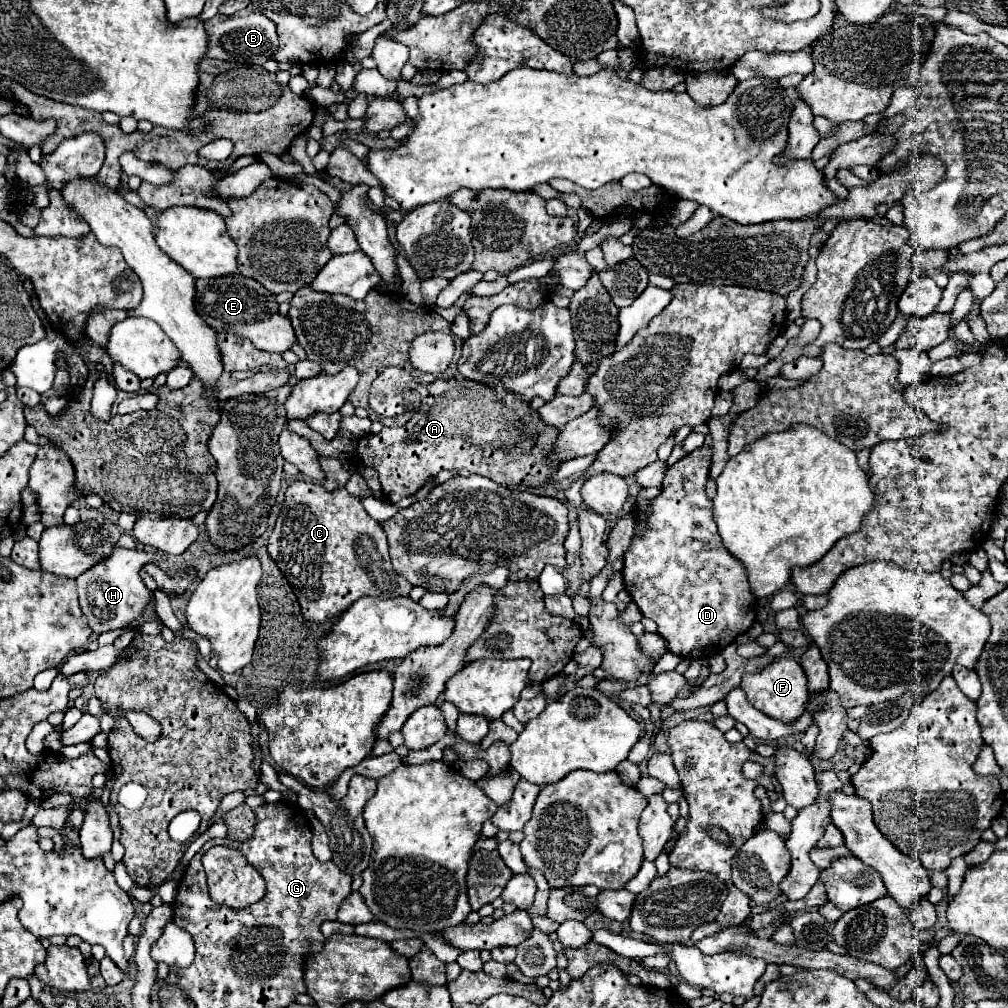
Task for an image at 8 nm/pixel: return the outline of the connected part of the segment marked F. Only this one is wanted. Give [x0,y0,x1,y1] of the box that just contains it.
[742,657,806,723]

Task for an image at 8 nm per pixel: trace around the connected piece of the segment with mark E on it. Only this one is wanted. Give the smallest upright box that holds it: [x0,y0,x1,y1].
[194,273,296,353]

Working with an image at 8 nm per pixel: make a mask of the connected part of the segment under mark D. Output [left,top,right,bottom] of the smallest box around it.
[622,445,756,659]

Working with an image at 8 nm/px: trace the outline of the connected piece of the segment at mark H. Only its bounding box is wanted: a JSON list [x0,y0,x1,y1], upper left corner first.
[76,547,166,635]

